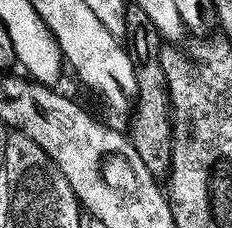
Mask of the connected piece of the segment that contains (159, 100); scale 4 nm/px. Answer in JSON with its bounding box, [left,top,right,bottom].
[128,17,174,177]

